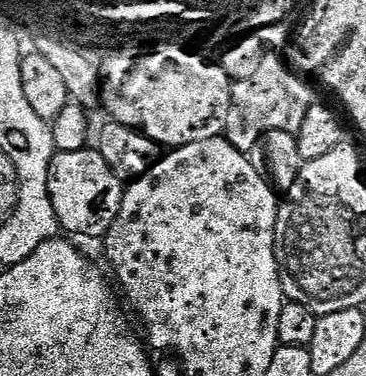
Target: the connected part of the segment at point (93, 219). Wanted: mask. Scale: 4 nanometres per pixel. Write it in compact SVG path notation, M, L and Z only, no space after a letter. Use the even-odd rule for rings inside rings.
M96 148L55 153L48 172L48 196L58 217L58 225L63 231L67 230L67 235L101 239L110 231L120 212L123 193L123 179L108 168L104 156L100 156Z

